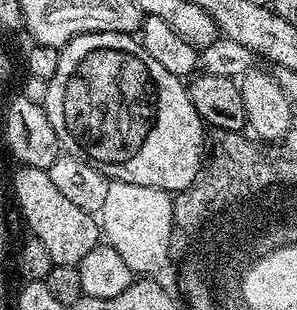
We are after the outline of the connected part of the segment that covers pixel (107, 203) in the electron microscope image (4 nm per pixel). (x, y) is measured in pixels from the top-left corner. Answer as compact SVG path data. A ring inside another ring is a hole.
M111 182L108 199L104 199L98 214L100 231L105 242L123 256L124 263L135 273L146 275L146 257L152 263L156 257L154 251L160 251L156 247L164 247L160 241L166 237L166 231L174 231L174 209L168 209L171 204L171 194L161 189L132 189L132 184ZM150 219L154 219L154 223L150 223Z

